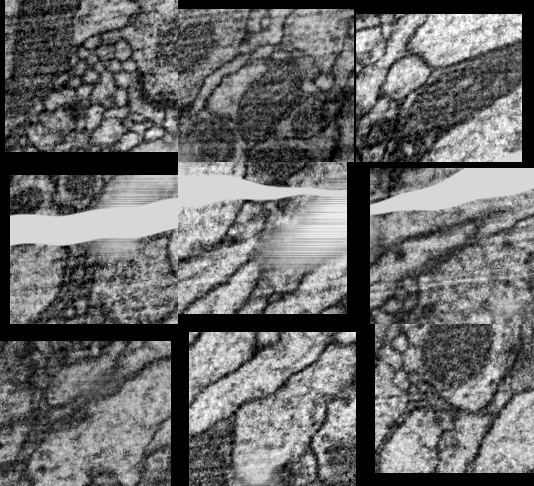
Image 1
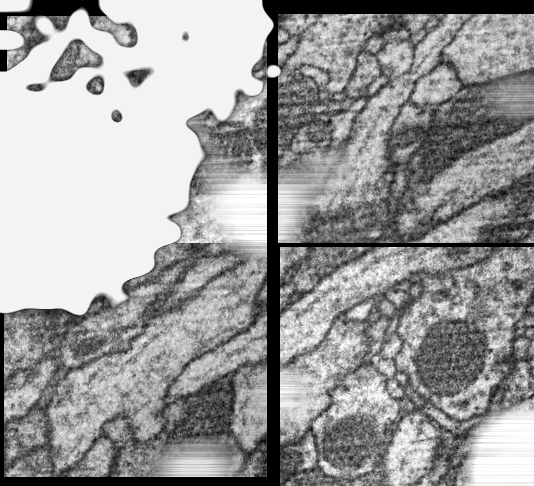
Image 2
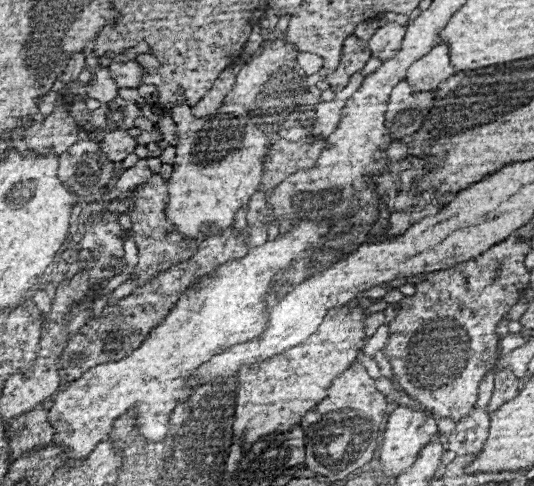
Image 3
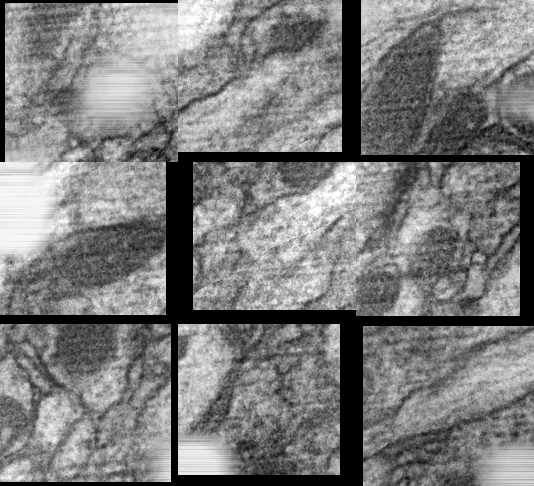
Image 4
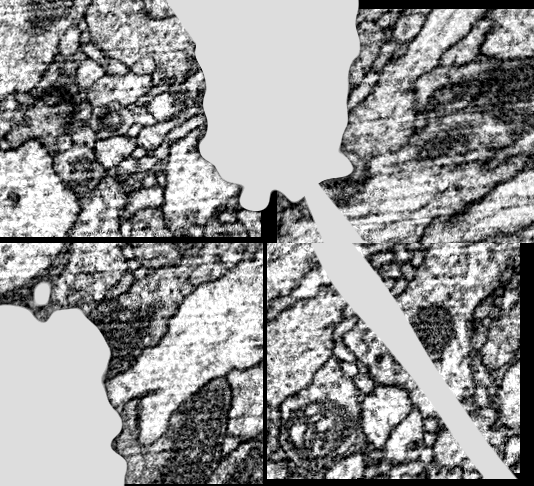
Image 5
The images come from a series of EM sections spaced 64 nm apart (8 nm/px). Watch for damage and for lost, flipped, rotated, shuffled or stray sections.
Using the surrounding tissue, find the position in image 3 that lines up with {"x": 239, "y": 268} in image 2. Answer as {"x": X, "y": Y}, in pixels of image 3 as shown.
{"x": 235, "y": 278}

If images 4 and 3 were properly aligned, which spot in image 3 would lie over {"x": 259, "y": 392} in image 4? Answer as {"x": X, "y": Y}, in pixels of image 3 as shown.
{"x": 109, "y": 234}

